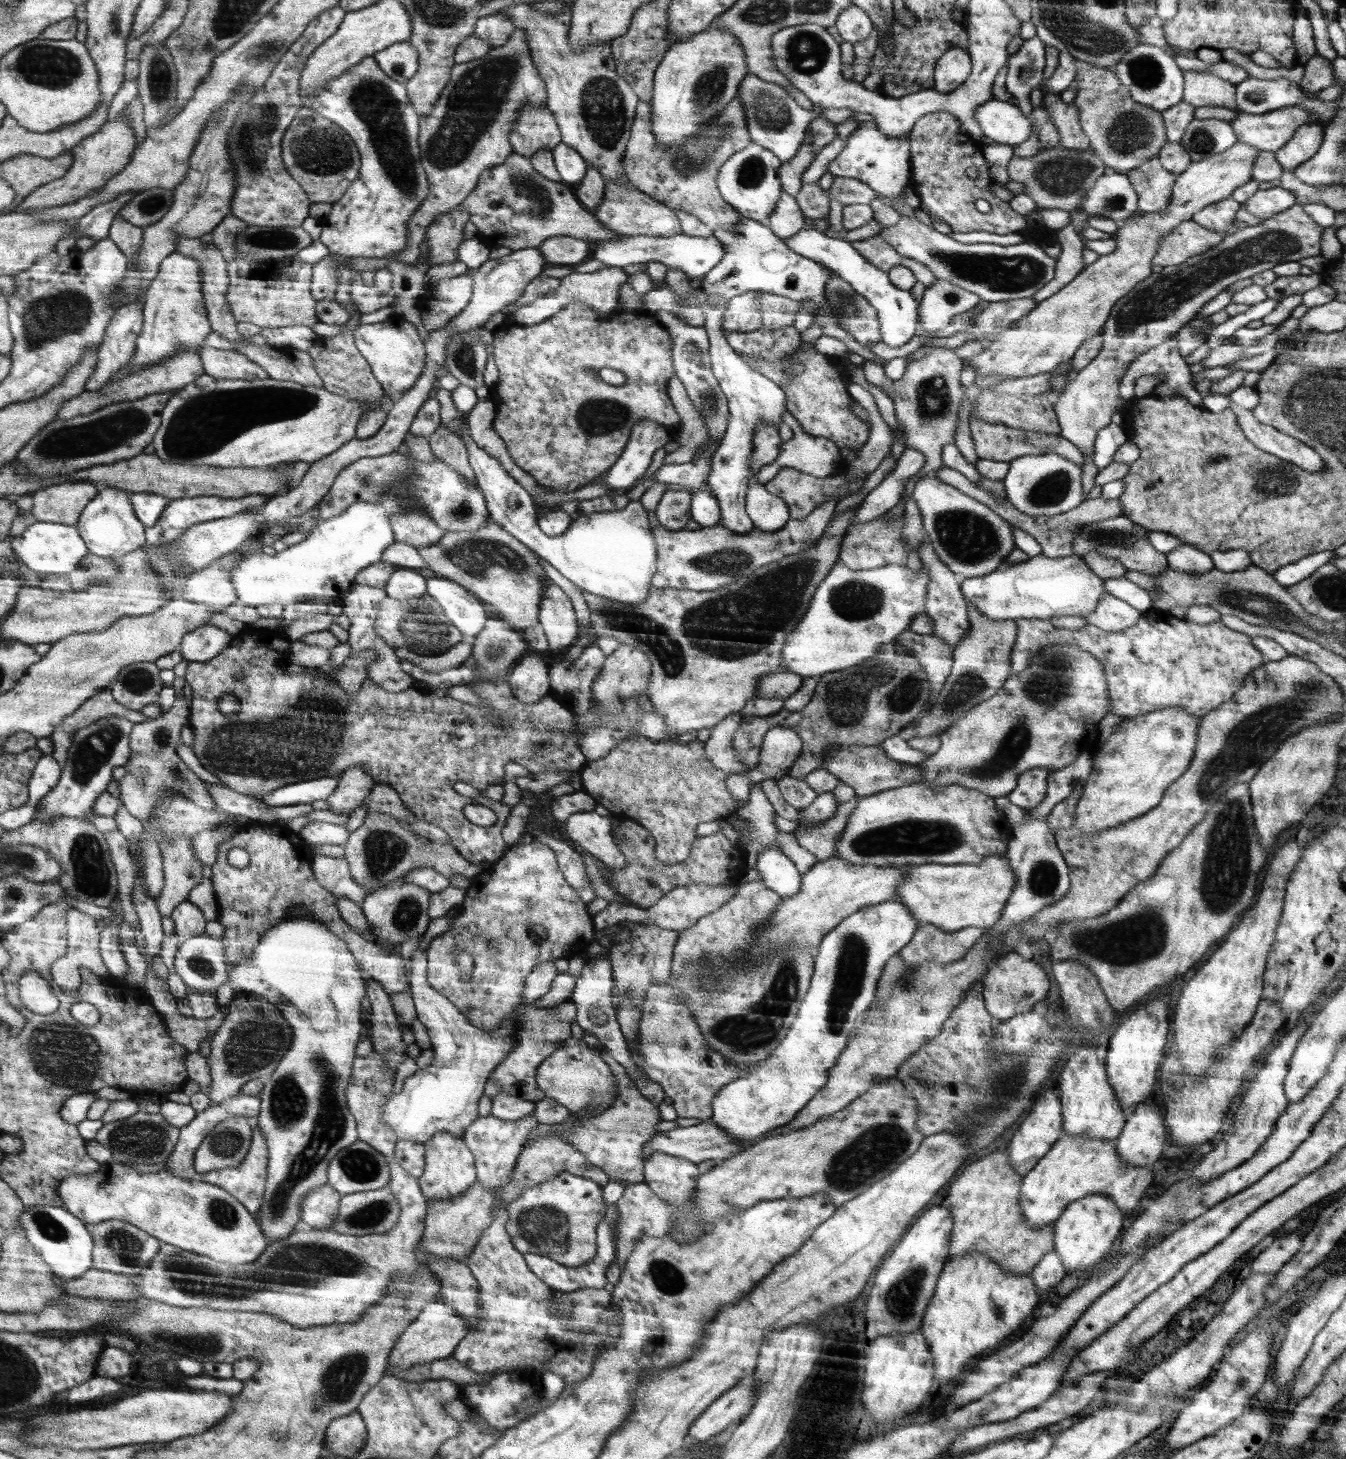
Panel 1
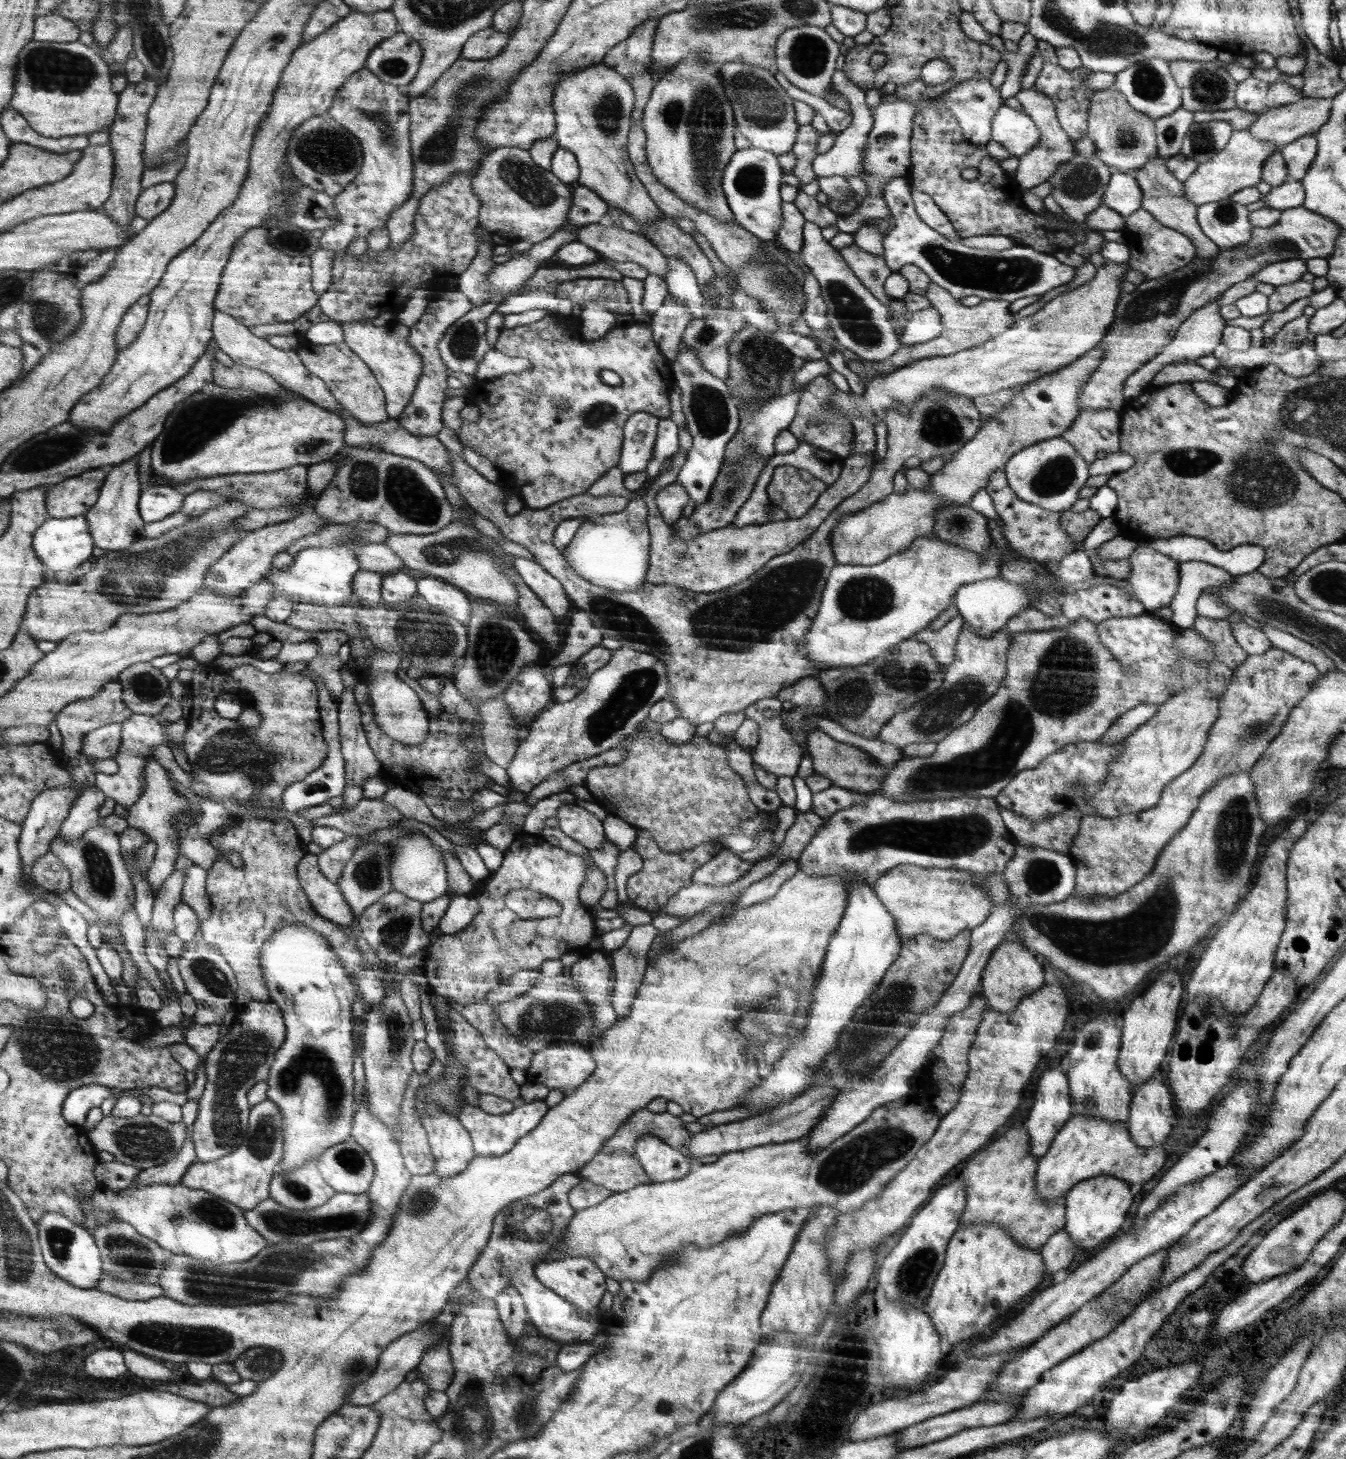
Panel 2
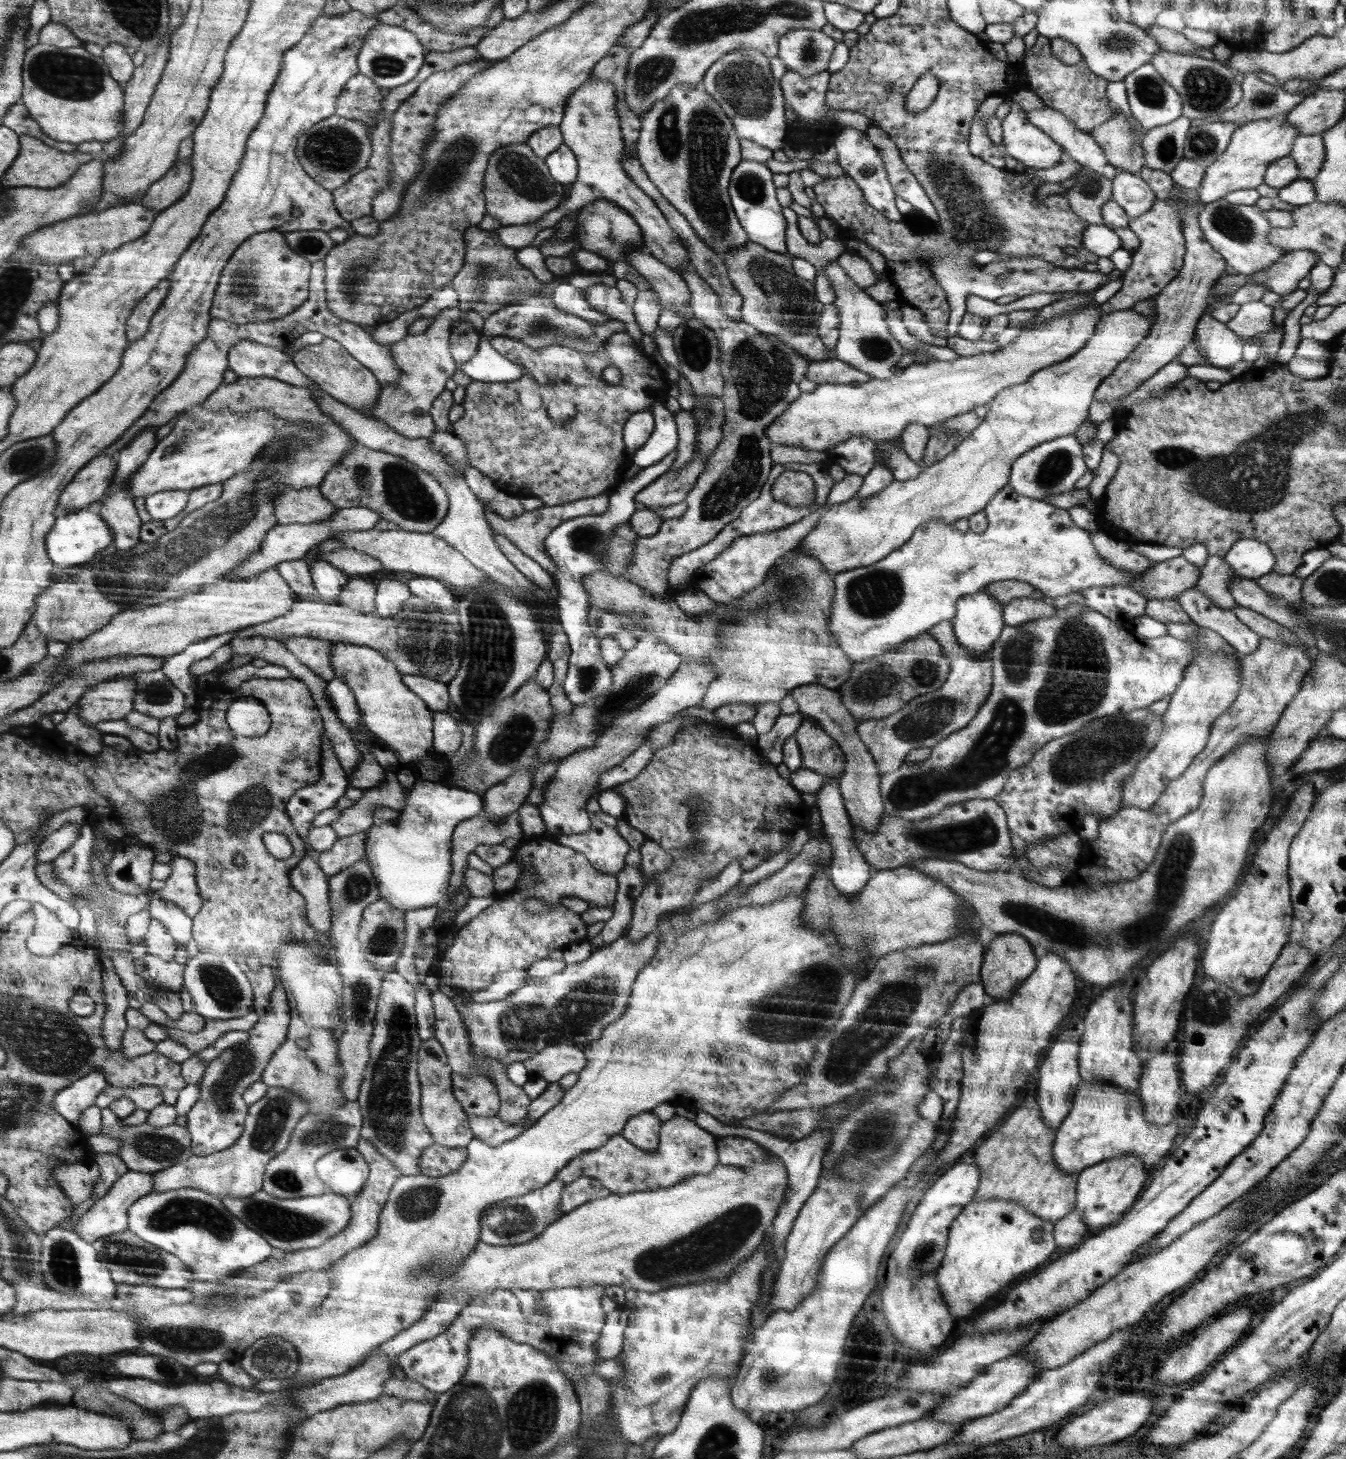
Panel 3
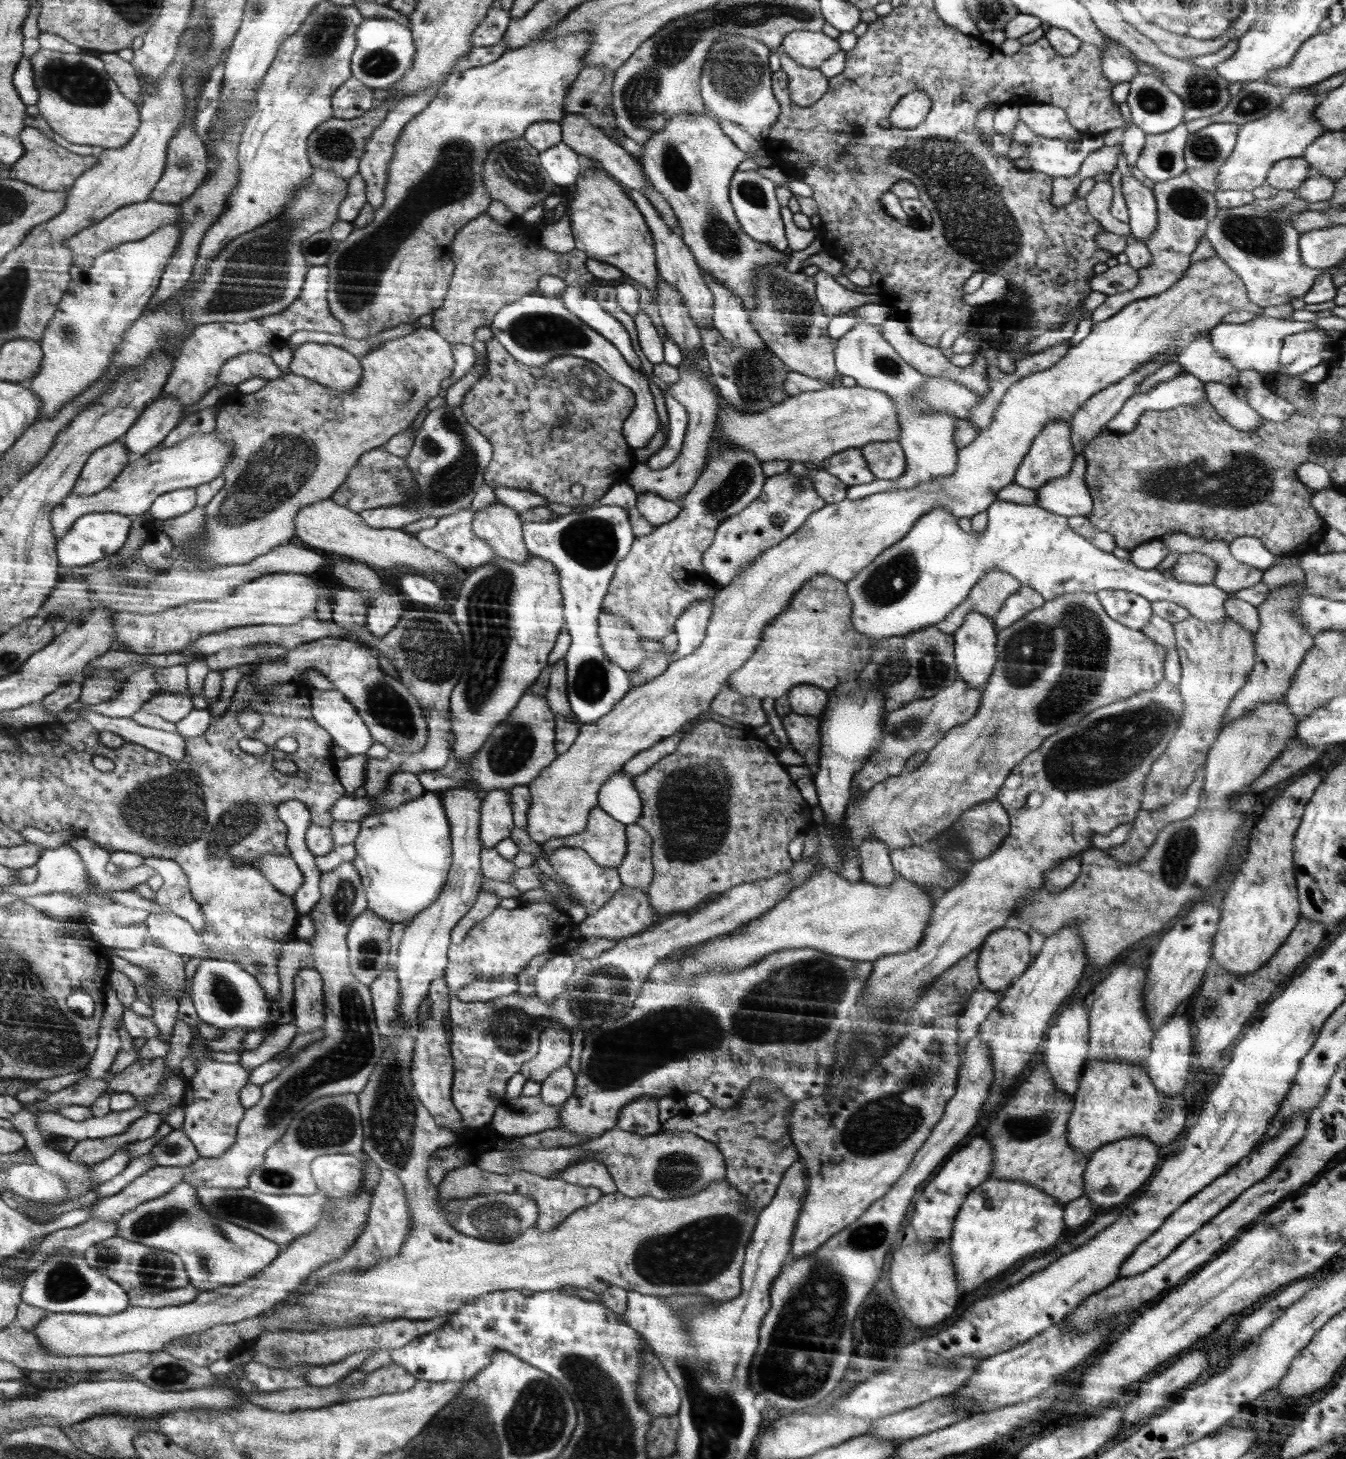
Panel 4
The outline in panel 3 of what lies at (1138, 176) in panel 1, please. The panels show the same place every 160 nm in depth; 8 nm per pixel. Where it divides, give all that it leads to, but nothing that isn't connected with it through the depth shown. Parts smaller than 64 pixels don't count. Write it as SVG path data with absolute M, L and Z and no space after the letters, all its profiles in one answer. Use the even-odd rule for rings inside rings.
M1143 166L1139 172L1144 182L1154 191L1156 199L1169 199L1171 190L1181 192L1181 200L1177 200L1177 211L1183 218L1182 236L1186 242L1187 252L1184 255L1184 266L1178 277L1168 283L1157 295L1155 307L1157 315L1148 336L1145 336L1131 353L1125 358L1116 370L1106 377L1094 393L1094 400L1114 402L1134 392L1140 384L1150 379L1165 364L1177 358L1177 354L1193 340L1198 321L1202 315L1207 314L1207 308L1211 297L1213 285L1223 274L1227 273L1226 260L1204 238L1197 216L1200 208L1195 208L1199 194L1197 189L1183 188L1170 178L1170 175L1160 170L1152 170Z

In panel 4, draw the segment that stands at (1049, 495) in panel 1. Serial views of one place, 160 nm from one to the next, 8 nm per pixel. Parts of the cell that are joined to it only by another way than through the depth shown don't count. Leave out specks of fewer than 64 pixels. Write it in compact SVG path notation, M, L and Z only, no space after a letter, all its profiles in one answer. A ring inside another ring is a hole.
M1060 419L1048 421L1043 431L1038 436L1035 436L1024 460L1019 463L1013 482L1024 486L1024 488L1038 490L1048 480L1068 475L1076 458L1076 454L1073 454L1071 447L1070 433L1071 427L1066 421Z

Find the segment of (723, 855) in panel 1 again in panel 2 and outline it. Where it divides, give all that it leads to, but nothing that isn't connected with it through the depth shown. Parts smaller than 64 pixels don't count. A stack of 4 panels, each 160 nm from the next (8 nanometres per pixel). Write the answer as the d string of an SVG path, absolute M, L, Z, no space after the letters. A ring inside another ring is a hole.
M637 829L637 832L638 838L633 849L642 858L643 866L636 874L628 877L626 888L630 903L644 911L658 911L673 894L691 883L692 874L697 868L710 862L725 849L722 843L709 840L690 851L666 853L659 849L651 832L644 829Z

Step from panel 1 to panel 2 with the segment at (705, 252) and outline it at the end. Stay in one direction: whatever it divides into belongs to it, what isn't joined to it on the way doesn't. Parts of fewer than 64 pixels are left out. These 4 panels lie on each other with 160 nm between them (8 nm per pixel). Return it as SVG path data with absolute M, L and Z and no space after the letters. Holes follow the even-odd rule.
M676 256L667 257L668 273L665 277L669 294L686 303L688 313L698 319L704 317L702 312L702 293L696 281L694 271L690 269L686 261L676 259Z

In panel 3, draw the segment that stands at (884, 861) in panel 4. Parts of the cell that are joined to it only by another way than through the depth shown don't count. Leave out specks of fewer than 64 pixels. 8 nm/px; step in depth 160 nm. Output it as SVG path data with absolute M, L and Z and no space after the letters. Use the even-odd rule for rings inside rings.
M819 684L799 685L792 690L799 712L813 718L827 734L840 744L844 754L847 756L846 770L838 778L840 794L842 795L846 812L851 824L862 825L867 832L879 830L879 824L883 820L883 797L879 792L882 784L882 774L875 758L871 756L870 750L862 742L862 737L858 735L858 723L847 712L847 708L842 704L838 690L833 690L820 686Z

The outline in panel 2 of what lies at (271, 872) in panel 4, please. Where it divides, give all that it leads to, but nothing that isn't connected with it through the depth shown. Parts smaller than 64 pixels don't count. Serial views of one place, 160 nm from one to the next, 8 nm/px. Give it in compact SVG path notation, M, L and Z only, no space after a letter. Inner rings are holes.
M309 853L299 864L298 876L302 889L309 897L315 911L336 924L348 926L354 918L351 905L340 892L339 886L328 880L318 870L317 856Z

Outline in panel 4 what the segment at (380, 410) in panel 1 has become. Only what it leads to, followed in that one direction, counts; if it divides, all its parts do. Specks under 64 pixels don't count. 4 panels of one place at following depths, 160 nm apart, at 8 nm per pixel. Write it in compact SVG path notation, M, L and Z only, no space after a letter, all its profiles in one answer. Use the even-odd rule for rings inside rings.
M330 343L301 344L293 351L289 368L289 373L339 391L356 388L363 372L358 357Z

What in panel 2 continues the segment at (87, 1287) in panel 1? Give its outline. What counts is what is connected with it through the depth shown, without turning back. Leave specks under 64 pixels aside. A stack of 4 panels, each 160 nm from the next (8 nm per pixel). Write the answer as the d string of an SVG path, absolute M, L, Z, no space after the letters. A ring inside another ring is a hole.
M104 1272L96 1289L108 1294L123 1297L126 1300L150 1300L164 1297L164 1289L156 1284L146 1284L134 1280L124 1280Z

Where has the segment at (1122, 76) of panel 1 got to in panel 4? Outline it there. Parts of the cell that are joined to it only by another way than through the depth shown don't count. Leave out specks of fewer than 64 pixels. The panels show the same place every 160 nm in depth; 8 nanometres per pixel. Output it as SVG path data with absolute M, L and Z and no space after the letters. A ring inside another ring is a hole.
M1138 73L1129 87L1126 102L1132 121L1146 134L1168 132L1184 121L1184 101L1160 77Z

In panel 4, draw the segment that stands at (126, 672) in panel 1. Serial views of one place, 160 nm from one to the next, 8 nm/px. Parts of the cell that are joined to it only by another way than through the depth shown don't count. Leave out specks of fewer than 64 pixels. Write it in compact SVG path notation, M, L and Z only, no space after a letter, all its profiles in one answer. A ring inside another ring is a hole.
M161 690L156 696L150 697L141 706L141 709L176 724L182 718L186 718L194 709L191 697L187 692Z

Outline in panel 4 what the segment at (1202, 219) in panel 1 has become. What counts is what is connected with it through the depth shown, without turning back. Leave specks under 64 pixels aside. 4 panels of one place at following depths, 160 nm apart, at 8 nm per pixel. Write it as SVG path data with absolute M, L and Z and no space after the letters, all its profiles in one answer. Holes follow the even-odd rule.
M1278 191L1274 198L1254 199L1250 204L1236 208L1219 208L1218 214L1209 219L1205 237L1210 242L1214 251L1224 260L1228 266L1245 284L1247 298L1262 308L1268 306L1280 306L1290 303L1292 299L1302 299L1304 295L1314 286L1316 278L1322 273L1322 269L1312 270L1306 268L1300 260L1298 252L1300 234L1296 232L1296 227L1289 222L1299 212L1306 212L1308 201L1301 199L1296 191Z

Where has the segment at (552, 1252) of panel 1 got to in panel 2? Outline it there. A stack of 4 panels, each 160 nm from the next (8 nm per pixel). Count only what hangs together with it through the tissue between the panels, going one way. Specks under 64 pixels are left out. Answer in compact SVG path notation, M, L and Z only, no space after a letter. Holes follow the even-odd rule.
M568 1173L556 1179L544 1191L508 1204L496 1215L491 1239L465 1279L474 1285L475 1294L493 1299L511 1284L522 1296L527 1315L538 1334L556 1341L561 1346L592 1342L592 1338L600 1331L599 1308L597 1306L591 1312L579 1310L571 1302L544 1286L536 1278L534 1266L537 1261L550 1256L561 1240L567 1239L571 1220L580 1212L571 1205L571 1192L582 1182L584 1180L575 1173Z

